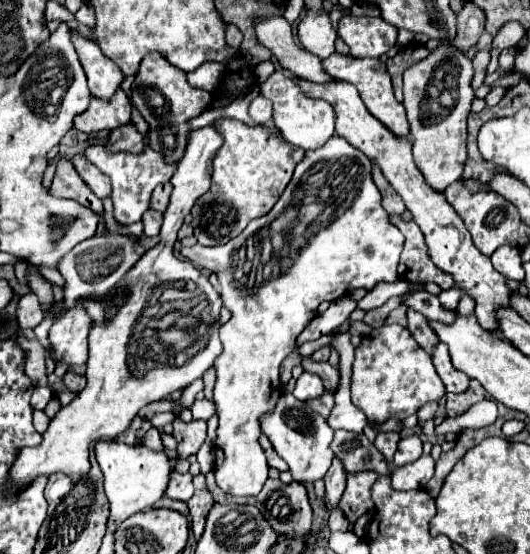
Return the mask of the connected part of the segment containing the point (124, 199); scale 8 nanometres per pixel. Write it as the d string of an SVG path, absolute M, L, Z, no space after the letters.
M91 145L85 151L85 157L97 165L105 175L111 177L113 183L113 205L115 205L115 219L123 225L141 221L143 213L149 209L149 197L151 191L161 183L161 181L169 181L175 173L177 165L169 165L165 163L163 155L145 147L145 151L141 155L133 155L133 153L109 153L103 145Z

